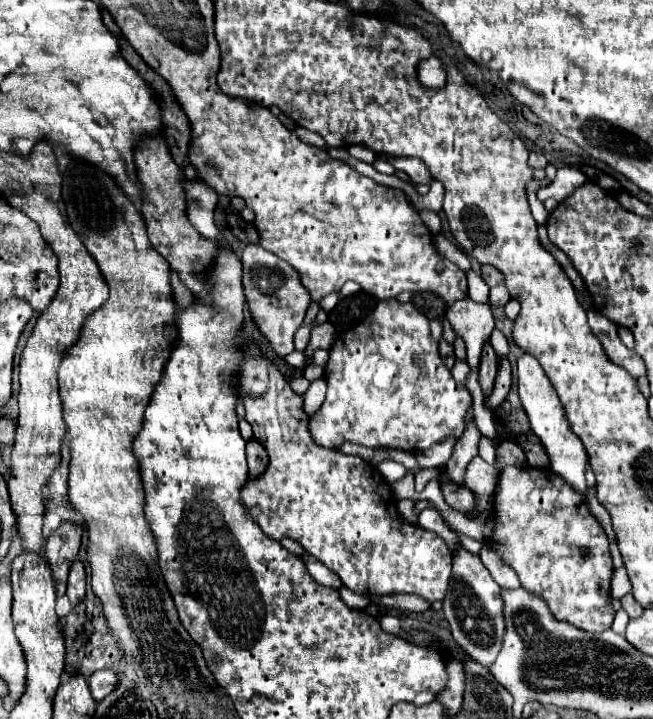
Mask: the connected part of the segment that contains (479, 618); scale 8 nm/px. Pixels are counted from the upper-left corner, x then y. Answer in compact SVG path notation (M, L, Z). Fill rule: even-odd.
M458 545L452 553L452 577L448 593L444 597L444 615L450 623L454 641L462 645L466 655L484 665L490 665L490 661L498 655L504 639L500 585L492 579L490 571L482 565L480 557L466 551L462 545ZM482 653L486 653L486 657L482 657Z

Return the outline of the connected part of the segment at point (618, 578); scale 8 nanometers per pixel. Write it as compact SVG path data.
M624 567L616 569L614 571L614 577L612 577L612 597L614 599L622 599L630 591L632 591L632 585L630 585L630 579L628 579L626 569Z

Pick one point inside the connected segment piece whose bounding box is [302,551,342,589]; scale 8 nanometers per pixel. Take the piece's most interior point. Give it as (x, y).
(321, 573)

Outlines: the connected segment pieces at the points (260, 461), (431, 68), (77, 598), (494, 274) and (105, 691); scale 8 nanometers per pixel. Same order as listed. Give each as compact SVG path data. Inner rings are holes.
M250 441L246 445L246 455L248 455L248 469L250 469L250 479L258 477L262 471L268 467L268 453L258 441Z
M430 57L430 59L422 61L420 67L418 67L418 79L424 87L440 89L446 81L446 69L444 69L442 61L436 59L436 57Z
M74 561L70 567L70 577L68 577L68 591L66 595L70 597L72 605L78 605L84 595L86 595L86 571L82 561Z
M484 265L484 267L482 267L482 279L488 283L488 287L494 287L494 285L504 283L502 273L500 273L496 267L490 267L490 265Z
M102 669L102 671L94 671L88 679L92 697L96 701L102 701L106 695L110 695L116 687L118 687L118 675L110 669Z

